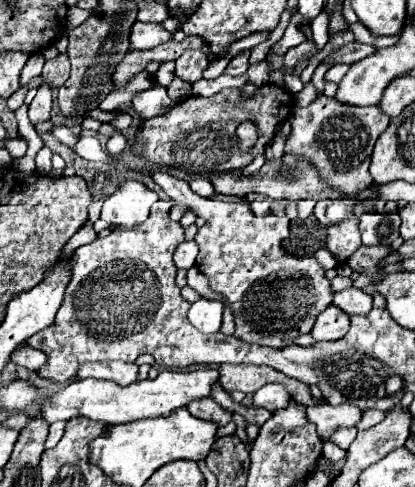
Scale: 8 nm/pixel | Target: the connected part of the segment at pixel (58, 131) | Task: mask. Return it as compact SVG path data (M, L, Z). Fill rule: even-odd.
M54 126L54 128L50 130L50 134L52 134L54 138L58 138L60 142L72 146L72 148L74 148L74 144L76 144L76 140L78 140L76 136L72 136L72 132L70 132L68 128L58 128L58 126Z

